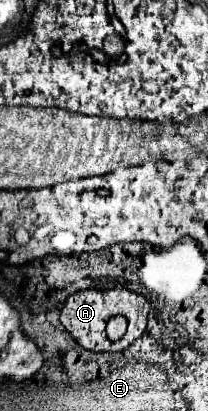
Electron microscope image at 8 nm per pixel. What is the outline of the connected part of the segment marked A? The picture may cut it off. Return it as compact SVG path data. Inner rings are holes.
M86 289L86 291L78 291L74 295L70 295L60 311L60 321L66 327L66 331L86 349L90 351L124 351L128 345L132 345L146 329L146 317L148 317L150 305L148 301L138 295L132 293L128 289L110 289L110 291L96 291L96 289ZM114 315L126 315L128 319L128 331L120 341L110 341L106 337L106 323L110 317Z

